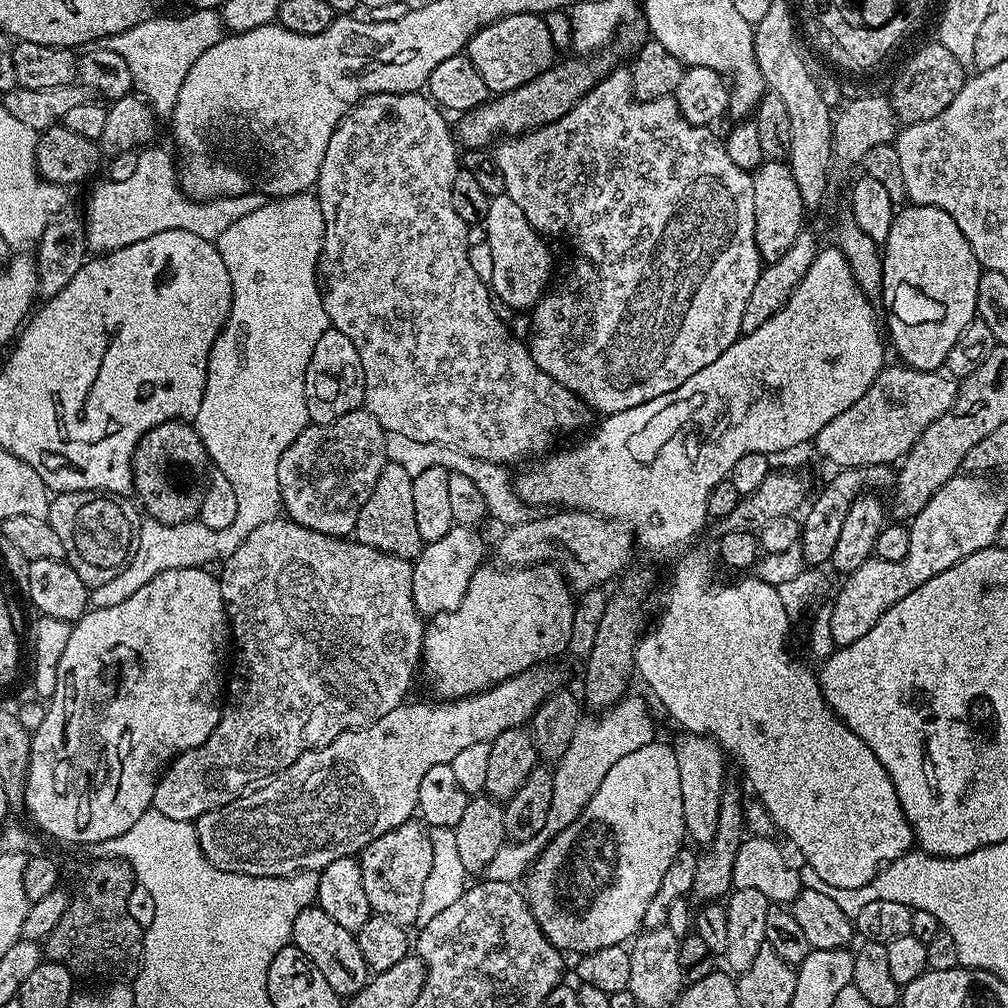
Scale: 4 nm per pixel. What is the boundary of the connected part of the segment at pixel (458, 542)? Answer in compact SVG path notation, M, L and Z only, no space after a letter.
M453 523L452 528L446 530L442 538L438 538L438 542L425 544L420 550L420 555L411 561L413 604L421 617L431 618L440 612L452 612L458 607L466 592L466 586L470 584L470 578L485 563L484 540L478 532L475 527Z

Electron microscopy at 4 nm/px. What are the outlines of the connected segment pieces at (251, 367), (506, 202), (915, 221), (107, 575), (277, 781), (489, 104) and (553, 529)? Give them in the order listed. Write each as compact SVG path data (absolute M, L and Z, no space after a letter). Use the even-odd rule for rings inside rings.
M311 191L299 192L293 196L281 196L269 199L258 210L250 210L244 218L238 218L222 230L222 234L216 239L215 246L218 254L222 254L222 262L226 262L226 274L230 274L230 286L232 287L232 309L228 312L228 317L224 323L224 329L220 332L220 339L214 342L210 350L208 359L208 373L206 374L206 386L204 387L204 404L198 406L198 414L194 418L194 427L200 435L200 440L204 448L210 453L211 461L214 463L215 471L221 472L234 488L234 495L238 500L238 512L234 517L234 522L225 529L211 529L200 523L199 519L193 518L181 524L161 524L159 522L141 523L138 531L144 535L144 552L152 552L152 568L157 568L159 572L167 568L195 568L197 566L212 566L217 562L223 562L242 546L246 534L254 530L254 526L262 526L262 522L275 520L281 515L282 505L278 484L278 462L283 451L290 446L294 437L292 430L292 368L303 370L310 362L310 354L314 354L314 346L318 343L318 338L330 326L328 315L324 309L324 298L322 289L318 283L318 265L320 263L320 247L324 241L324 219L322 218L322 206L320 199Z
M506 194L489 199L482 231L493 263L490 288L495 299L508 308L535 308L553 279L549 241L536 232L530 222L526 222L526 214L522 214L518 202Z
M914 203L907 207L893 215L890 234L882 241L882 301L888 307L886 336L907 367L934 372L944 368L946 354L950 354L950 346L958 342L958 334L966 330L969 322L977 319L978 278L982 269L974 250L970 250L970 242L966 242L966 234L958 230L958 222L954 222L946 210Z
M78 490L57 492L48 501L46 519L50 526L54 526L54 531L62 542L64 559L72 567L74 574L78 574L78 578L86 582L89 590L114 579L130 559L134 547L133 529L138 524L138 508L128 499L127 495L115 492Z
M537 666L518 672L501 684L460 700L399 704L390 710L390 714L382 714L382 718L372 724L344 732L334 738L334 742L302 753L293 764L280 769L255 790L197 818L194 823L202 854L222 870L251 876L293 876L295 872L325 868L338 858L356 856L367 844L374 842L374 838L413 819L417 811L418 785L426 770L439 764L451 764L459 751L474 746L474 742L491 744L502 730L527 725L541 702L561 687L559 674L548 667Z
M604 50L604 51L601 51L599 54L581 55L579 58L572 58L576 60L566 60L562 64L560 64L561 62L553 63L552 67L549 68L548 71L542 73L542 75L540 76L534 77L533 80L531 80L530 82L526 82L522 86L518 86L517 88L515 88L514 90L510 90L509 92L501 92L499 94L493 95L491 98L485 100L483 104L479 104L477 108L472 108L471 110L469 110L469 112L463 113L463 115L461 115L459 119L457 119L457 120L460 120L457 122L457 124L455 121L454 135L457 141L459 141L459 143L463 145L465 149L484 150L489 147L487 145L488 143L490 143L489 145L491 145L493 142L499 141L501 138L511 138L525 130L539 128L541 124L549 124L552 120L557 120L558 118L562 118L562 114L566 114L567 112L569 112L569 110L571 110L572 107L574 107L574 105L576 105L576 103L578 103L581 100L581 98L583 98L590 91L590 89L592 89L592 85L595 84L596 81L599 80L601 76L605 75L605 73L607 73L609 69L613 67L614 61L612 61L612 56L610 53L611 51Z
M559 511L509 527L496 544L496 556L501 560L497 561L508 568L527 568L533 564L551 562L580 594L606 585L604 583L611 576L619 577L626 566L633 563L634 532L623 520L598 516L594 512Z

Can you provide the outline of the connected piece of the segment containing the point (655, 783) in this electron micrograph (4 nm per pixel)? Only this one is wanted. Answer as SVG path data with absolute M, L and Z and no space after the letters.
M653 742L642 746L642 750L634 750L634 754L626 754L626 758L618 758L618 762L614 762L614 766L610 766L610 770L606 770L606 778L602 778L602 786L598 786L598 790L594 790L594 798L590 798L590 802L586 802L582 814L578 814L578 818L574 818L574 822L570 822L570 826L566 826L564 830L553 836L550 842L545 843L539 849L536 859L532 861L522 880L522 891L524 899L528 901L528 909L540 923L540 928L546 934L549 942L564 954L569 954L568 952L583 954L631 941L641 931L645 908L650 902L650 898L654 898L654 894L658 892L658 886L662 886L662 877L666 875L666 869L669 868L672 859L679 854L685 840L686 833L682 818L682 781L678 778L676 749L671 743Z

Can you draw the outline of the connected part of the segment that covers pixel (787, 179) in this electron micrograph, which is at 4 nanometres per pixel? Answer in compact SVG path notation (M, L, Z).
M780 158L765 159L752 172L754 186L754 238L758 242L760 259L771 262L782 258L790 246L794 246L794 238L805 227L806 209L802 202L802 194L798 194L798 182L794 182L792 167Z

